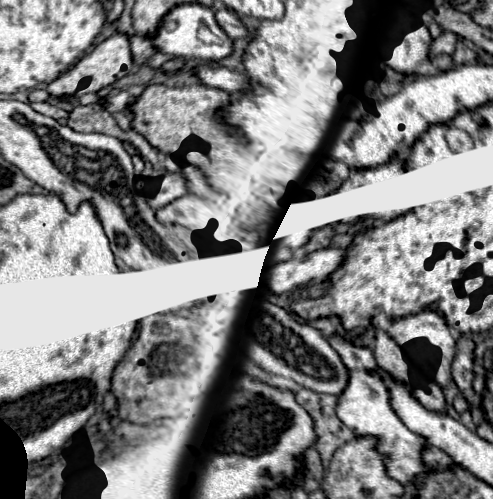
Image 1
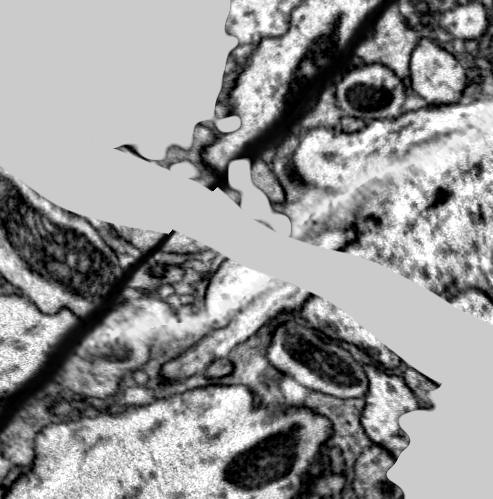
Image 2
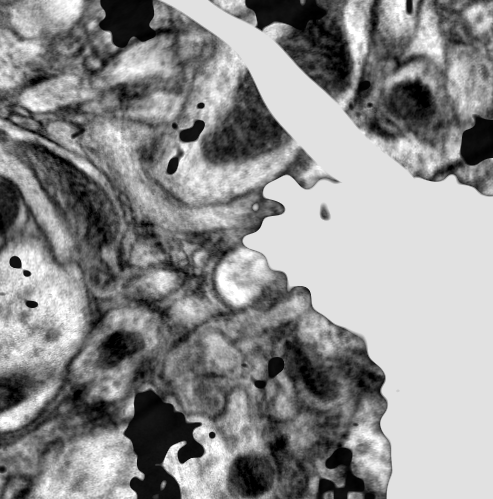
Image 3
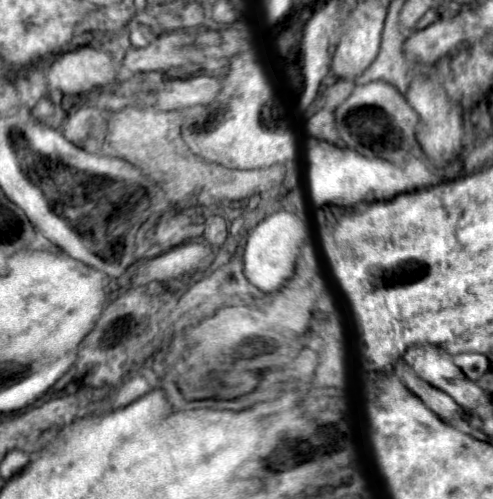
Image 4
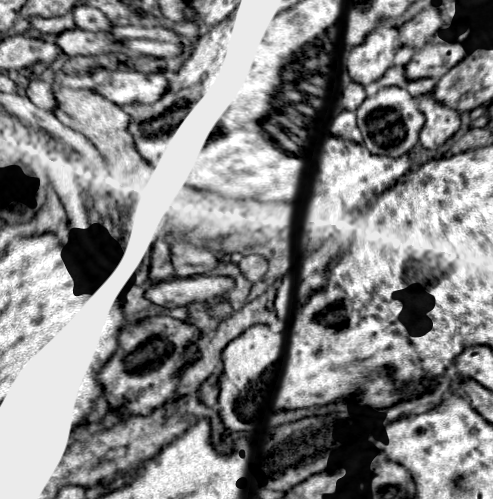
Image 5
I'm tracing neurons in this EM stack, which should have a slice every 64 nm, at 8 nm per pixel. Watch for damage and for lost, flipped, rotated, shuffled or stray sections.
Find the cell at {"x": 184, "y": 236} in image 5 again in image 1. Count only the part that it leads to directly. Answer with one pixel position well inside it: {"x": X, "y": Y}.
{"x": 179, "y": 117}

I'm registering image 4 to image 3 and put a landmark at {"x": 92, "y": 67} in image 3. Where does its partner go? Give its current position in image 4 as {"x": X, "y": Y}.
{"x": 136, "y": 43}

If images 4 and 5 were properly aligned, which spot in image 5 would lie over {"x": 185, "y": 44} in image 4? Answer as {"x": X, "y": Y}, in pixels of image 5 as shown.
{"x": 142, "y": 36}

